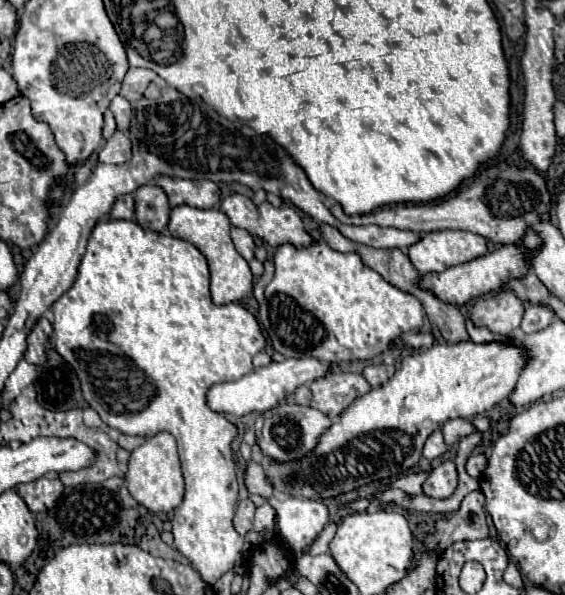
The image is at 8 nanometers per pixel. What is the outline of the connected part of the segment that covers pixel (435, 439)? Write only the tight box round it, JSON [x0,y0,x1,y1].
[423,430,447,460]

